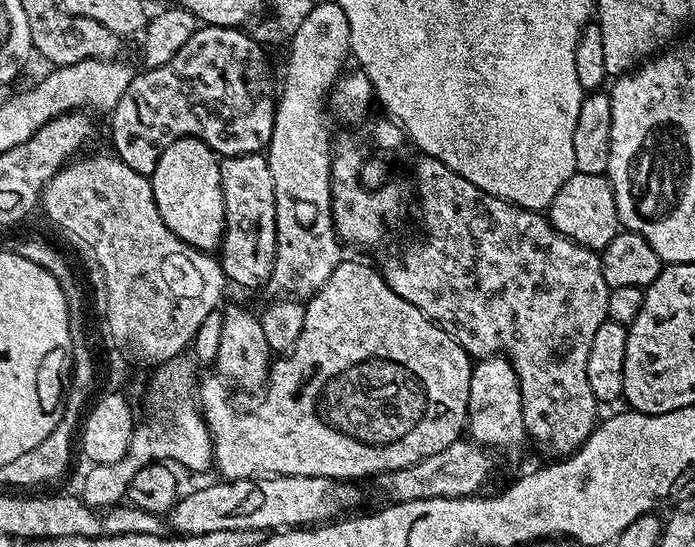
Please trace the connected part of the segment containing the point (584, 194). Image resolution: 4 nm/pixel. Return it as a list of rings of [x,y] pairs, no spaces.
[[[576,171],[554,194],[552,203],[546,209],[548,221],[568,240],[593,250],[603,250],[621,231],[618,206],[614,202],[614,190],[607,175],[582,174]]]

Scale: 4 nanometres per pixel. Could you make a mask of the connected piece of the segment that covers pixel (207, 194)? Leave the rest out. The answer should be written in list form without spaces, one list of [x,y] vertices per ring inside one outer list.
[[[184,137],[158,158],[152,174],[154,202],[162,222],[190,246],[211,253],[224,239],[224,199],[220,185],[220,160],[210,146],[194,137]]]

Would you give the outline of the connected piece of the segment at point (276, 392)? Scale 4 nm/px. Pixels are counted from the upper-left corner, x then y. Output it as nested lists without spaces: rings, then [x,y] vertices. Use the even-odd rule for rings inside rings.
[[[341,259],[334,274],[330,274],[330,282],[326,282],[326,286],[322,286],[322,290],[318,290],[307,301],[306,322],[302,322],[302,334],[298,334],[298,342],[291,352],[281,355],[273,363],[268,374],[268,383],[262,392],[264,397],[253,408],[248,408],[245,412],[232,408],[232,400],[228,397],[229,385],[215,375],[199,381],[198,398],[200,394],[200,402],[198,404],[212,436],[215,471],[220,471],[219,475],[226,480],[250,480],[261,474],[271,474],[273,476],[325,476],[331,480],[359,482],[358,480],[363,476],[375,478],[386,472],[414,466],[414,462],[422,462],[424,456],[438,454],[438,450],[446,450],[450,442],[461,439],[468,423],[467,402],[470,399],[470,378],[473,365],[468,352],[462,350],[462,346],[458,346],[458,342],[454,342],[454,338],[450,338],[446,330],[442,330],[430,318],[426,318],[422,310],[398,298],[398,294],[390,290],[390,286],[377,269],[375,272],[370,265],[363,264],[360,260]],[[300,376],[308,376],[301,388]]]

